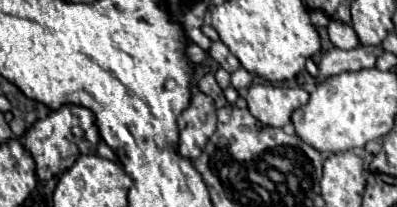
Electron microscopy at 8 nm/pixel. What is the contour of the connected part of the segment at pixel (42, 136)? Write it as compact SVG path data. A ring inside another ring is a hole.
M63 105L59 111L33 123L33 127L23 137L23 147L35 161L37 179L49 181L57 177L61 171L67 171L83 151L95 153L99 141L101 137L99 131L95 129L95 115L85 107Z

